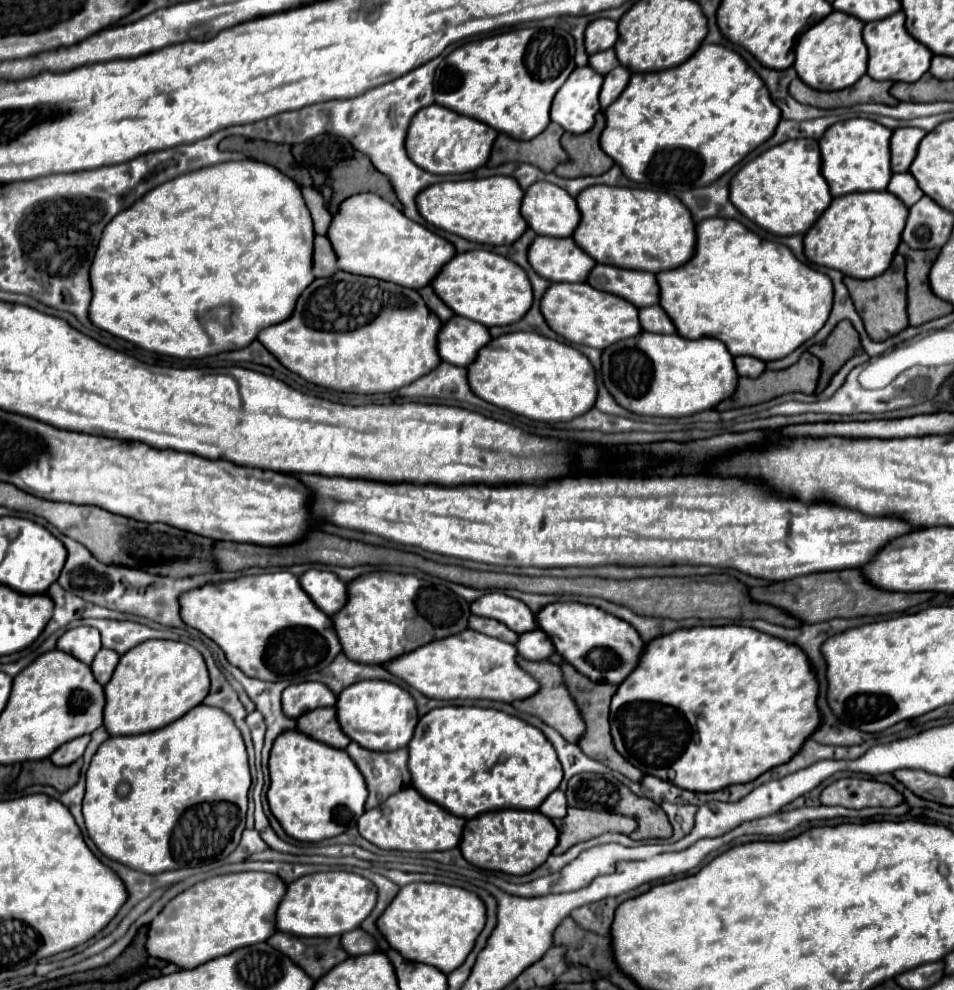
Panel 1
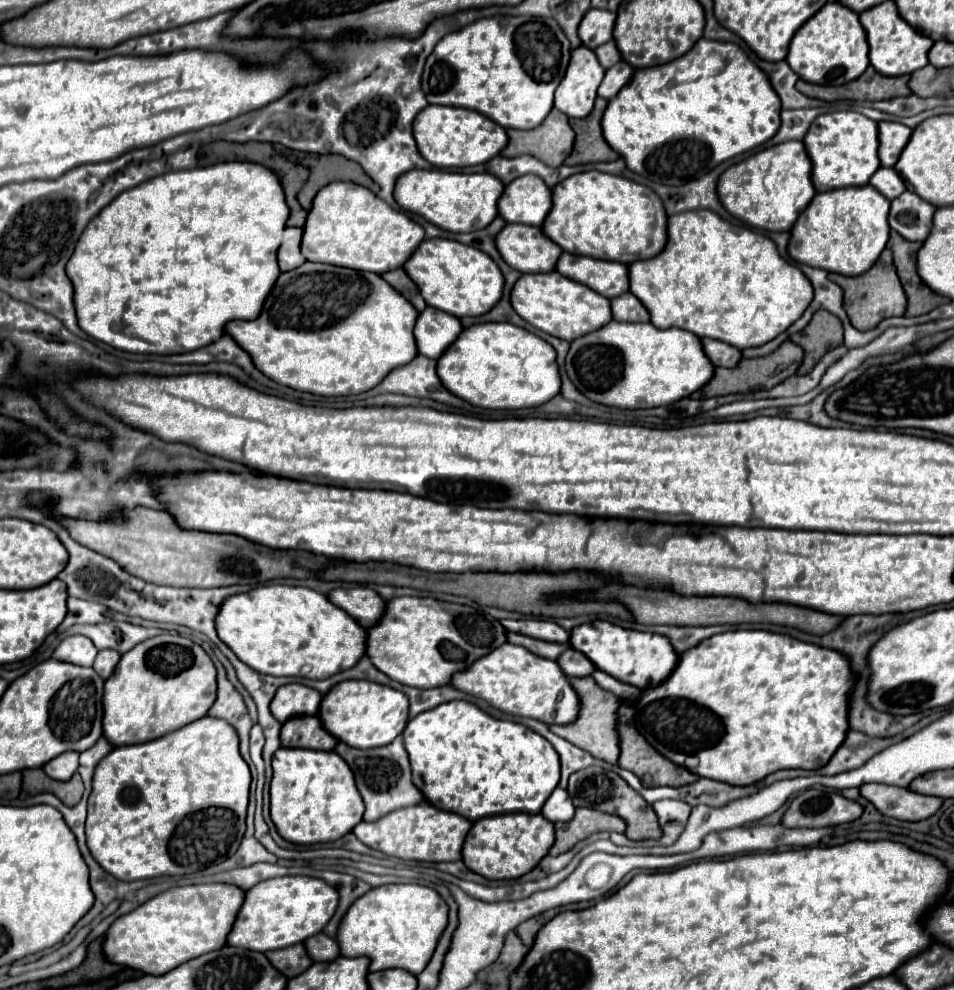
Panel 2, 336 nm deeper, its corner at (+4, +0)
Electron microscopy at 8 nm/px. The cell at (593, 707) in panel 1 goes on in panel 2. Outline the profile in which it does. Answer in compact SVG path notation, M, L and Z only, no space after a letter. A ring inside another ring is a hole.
M622 704L620 708L620 724L618 724L618 732L622 736L622 756L620 756L620 766L634 772L644 786L686 786L698 780L696 774L692 774L688 768L678 766L674 762L670 762L668 758L664 758L654 746L650 746L646 742L646 738L638 732L636 724L634 724L634 706L632 704Z

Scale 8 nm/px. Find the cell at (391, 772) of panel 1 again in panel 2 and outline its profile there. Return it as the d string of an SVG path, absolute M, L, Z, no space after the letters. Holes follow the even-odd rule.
M400 736L388 746L370 748L370 750L358 750L358 748L352 748L352 746L338 742L334 752L350 766L350 770L356 778L356 788L360 790L362 800L366 804L366 812L364 812L366 822L374 822L374 820L378 820L378 818L382 818L402 806L414 806L424 800L424 794L412 784L408 754L404 750Z

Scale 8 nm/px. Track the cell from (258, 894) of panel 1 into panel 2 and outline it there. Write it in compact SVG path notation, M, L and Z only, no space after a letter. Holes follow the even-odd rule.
M232 884L170 888L112 922L102 944L104 956L108 962L144 974L166 974L190 958L226 946L226 932L230 932L242 900L244 892Z

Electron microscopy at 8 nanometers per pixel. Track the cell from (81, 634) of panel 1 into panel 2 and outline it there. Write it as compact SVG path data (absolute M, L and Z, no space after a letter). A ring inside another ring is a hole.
M68 636L58 644L52 658L60 660L60 662L76 664L76 666L92 666L96 654L98 654L98 650L88 638L84 638L84 636Z

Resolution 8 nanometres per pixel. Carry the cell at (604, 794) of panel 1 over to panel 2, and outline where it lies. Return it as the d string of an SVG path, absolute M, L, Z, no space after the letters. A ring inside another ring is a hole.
M596 766L574 772L568 780L568 792L576 806L586 806L586 808L594 808L594 810L600 810L606 814L620 816L628 826L626 836L630 840L648 840L648 838L658 840L662 836L654 808L636 790L632 790L616 772L608 772L608 770L596 768Z

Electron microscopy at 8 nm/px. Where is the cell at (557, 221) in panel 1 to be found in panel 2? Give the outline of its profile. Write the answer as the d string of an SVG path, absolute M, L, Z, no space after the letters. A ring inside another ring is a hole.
M520 176L506 184L500 200L498 214L506 222L520 222L540 226L552 208L552 192L538 180L538 176Z

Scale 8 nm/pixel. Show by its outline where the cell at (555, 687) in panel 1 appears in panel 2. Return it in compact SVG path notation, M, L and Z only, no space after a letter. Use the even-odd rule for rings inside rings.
M590 676L588 678L570 678L570 684L576 688L578 696L582 698L582 716L578 716L578 720L574 724L568 724L566 728L550 726L550 730L554 734L558 734L560 738L564 738L568 742L574 742L582 750L590 752L594 758L600 758L608 764L618 764L618 756L620 756L618 708L622 704L622 700L618 696L614 696L612 692L602 690Z

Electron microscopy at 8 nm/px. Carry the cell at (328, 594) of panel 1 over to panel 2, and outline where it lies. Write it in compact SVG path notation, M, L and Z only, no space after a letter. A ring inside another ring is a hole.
M356 586L356 588L338 588L332 590L330 602L338 604L338 608L346 608L354 620L362 620L366 628L372 628L378 624L378 620L384 616L386 600L382 600L370 586Z

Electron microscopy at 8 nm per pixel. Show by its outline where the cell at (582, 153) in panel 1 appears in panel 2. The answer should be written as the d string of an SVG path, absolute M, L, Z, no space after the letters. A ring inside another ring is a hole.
M594 106L590 116L586 118L572 118L570 124L576 132L576 142L572 154L564 160L564 164L588 164L588 162L612 162L618 158L618 154L606 144L600 120L602 120L604 108Z

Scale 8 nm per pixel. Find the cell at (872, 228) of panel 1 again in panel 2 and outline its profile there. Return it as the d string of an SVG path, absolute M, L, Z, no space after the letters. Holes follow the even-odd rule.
M870 184L816 194L790 230L788 254L806 266L842 276L860 276L872 268L888 242L888 210L890 202L876 188L870 188Z

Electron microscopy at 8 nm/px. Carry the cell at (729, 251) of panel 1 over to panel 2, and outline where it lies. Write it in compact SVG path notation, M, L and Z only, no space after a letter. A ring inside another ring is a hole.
M690 210L690 212L680 212L680 214L674 214L674 216L668 216L668 242L666 242L666 248L650 258L650 260L638 260L638 262L632 262L630 266L630 292L646 304L646 310L650 312L650 322L658 328L682 328L682 330L688 330L700 338L714 338L714 340L722 340L730 346L736 346L736 348L752 348L752 346L760 346L760 344L766 344L770 342L772 338L776 338L778 334L782 334L794 320L798 320L798 316L802 316L802 312L806 310L806 304L810 304L812 296L814 296L814 290L810 288L810 282L806 280L806 276L802 276L802 272L798 272L798 268L790 262L786 262L778 250L776 250L776 244L764 236L764 234L758 234L750 228L742 228L742 226L734 226L726 220L722 220L716 212L712 210Z

